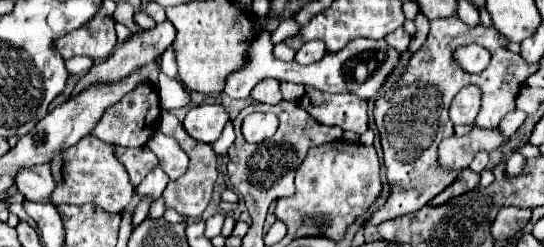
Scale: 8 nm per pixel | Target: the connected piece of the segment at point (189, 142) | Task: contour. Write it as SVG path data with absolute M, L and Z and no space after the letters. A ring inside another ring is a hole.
M161 112L161 118L159 118L159 130L167 136L173 136L183 152L189 156L189 168L187 172L177 178L175 182L169 182L167 188L165 188L165 206L167 208L175 208L181 216L185 218L199 218L203 214L203 210L207 208L209 200L211 200L211 194L213 194L213 186L215 186L215 180L217 180L217 156L213 152L213 148L209 144L203 144L203 142L197 142L195 138L187 136L183 124L179 122L179 118L171 112Z

